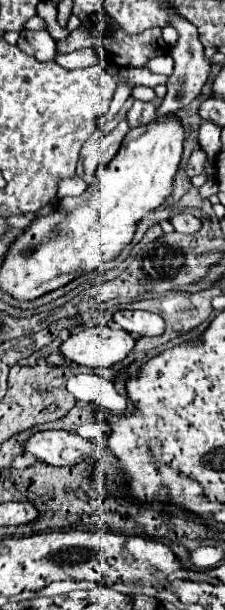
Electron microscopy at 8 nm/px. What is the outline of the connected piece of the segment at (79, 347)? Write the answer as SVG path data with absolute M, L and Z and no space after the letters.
M111 323L103 327L89 327L75 335L69 335L61 343L59 351L65 355L65 359L77 365L103 369L125 359L133 345L135 337Z

